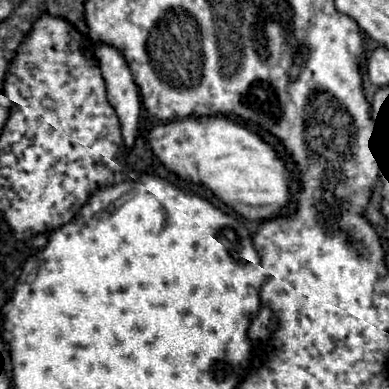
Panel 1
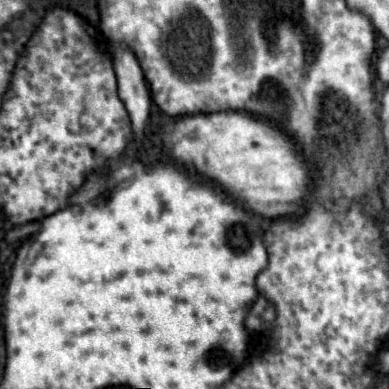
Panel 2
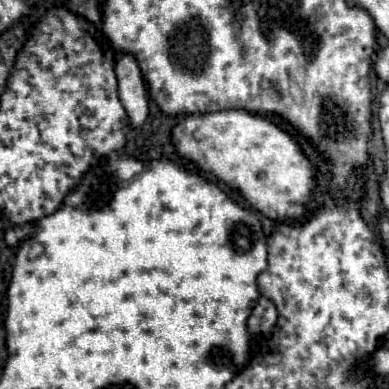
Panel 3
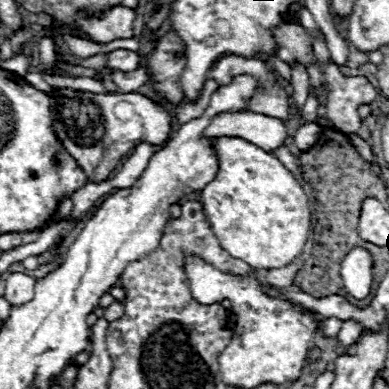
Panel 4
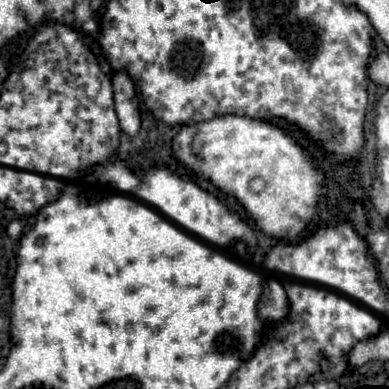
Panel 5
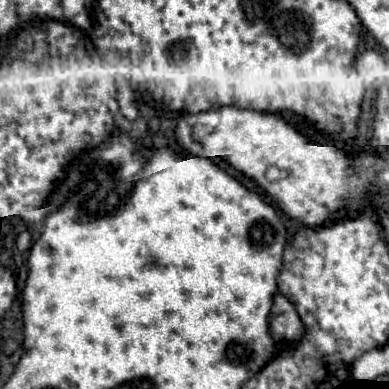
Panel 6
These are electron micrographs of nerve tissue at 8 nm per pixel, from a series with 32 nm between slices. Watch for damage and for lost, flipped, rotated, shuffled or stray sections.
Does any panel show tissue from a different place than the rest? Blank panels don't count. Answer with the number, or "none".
4

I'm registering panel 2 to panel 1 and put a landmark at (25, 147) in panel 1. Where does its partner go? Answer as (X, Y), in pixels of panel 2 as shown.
(22, 133)

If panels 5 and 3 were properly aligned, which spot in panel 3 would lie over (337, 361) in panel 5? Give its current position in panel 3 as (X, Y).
(332, 375)

